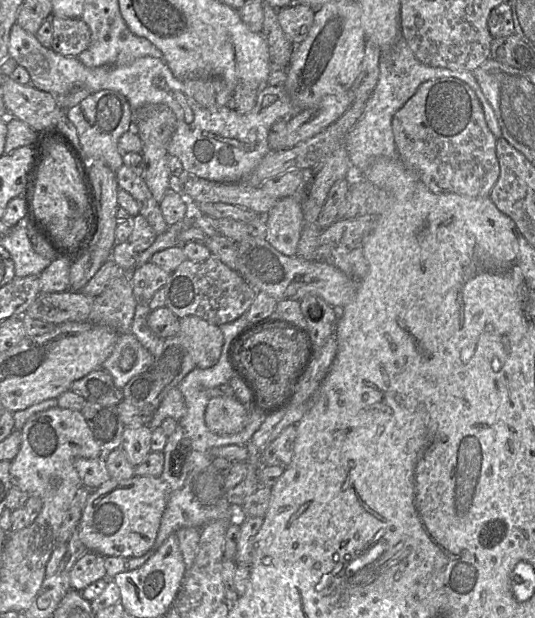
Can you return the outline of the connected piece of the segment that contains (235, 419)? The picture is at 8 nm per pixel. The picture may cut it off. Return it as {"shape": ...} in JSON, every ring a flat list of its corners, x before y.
{"shape":[[227,396,210,399,205,410,205,423,212,432,230,435,240,432,245,427,249,407,238,400]]}

